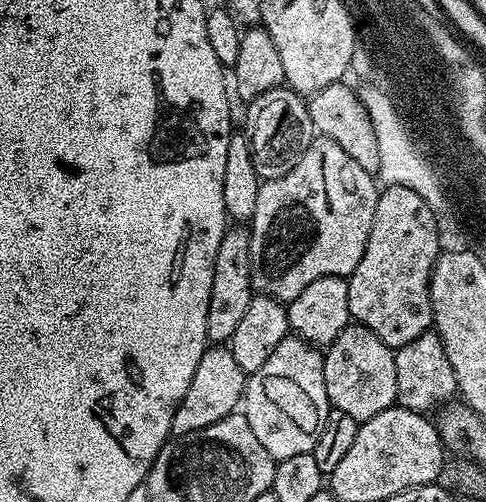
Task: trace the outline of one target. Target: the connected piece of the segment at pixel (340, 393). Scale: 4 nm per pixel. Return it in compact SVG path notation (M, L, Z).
M356 323L348 324L334 341L328 342L323 353L323 383L327 383L330 406L360 423L397 404L393 355L394 350L389 349L375 331L367 331L367 327Z

